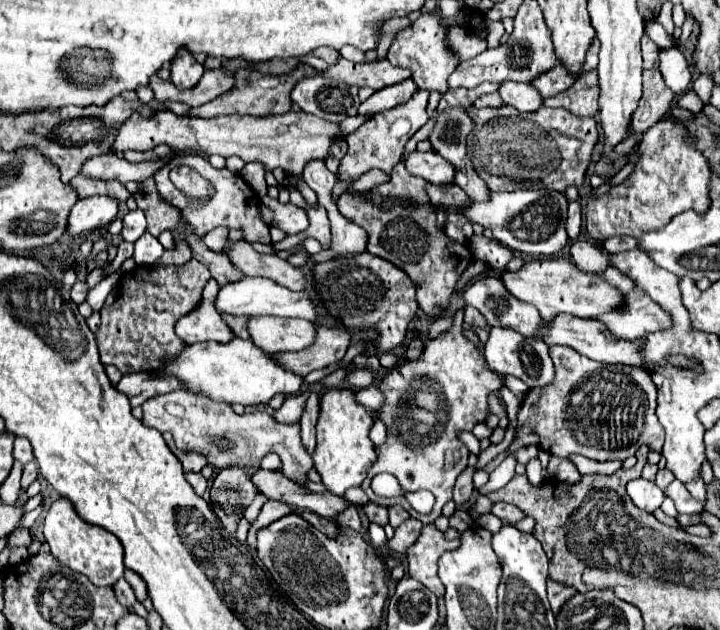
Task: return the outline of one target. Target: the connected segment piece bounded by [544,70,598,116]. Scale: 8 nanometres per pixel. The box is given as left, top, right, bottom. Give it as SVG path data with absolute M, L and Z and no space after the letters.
M596 70L582 74L574 86L554 98L546 98L544 106L566 108L574 116L596 116L598 114L598 76Z

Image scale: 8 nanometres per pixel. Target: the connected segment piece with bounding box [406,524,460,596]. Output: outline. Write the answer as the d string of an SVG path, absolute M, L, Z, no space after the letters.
M432 524L422 528L422 534L410 546L406 552L408 556L408 574L416 580L420 580L430 592L436 596L444 596L445 588L438 578L438 558L448 552L456 550L460 546L459 540L444 540L444 534L436 530Z

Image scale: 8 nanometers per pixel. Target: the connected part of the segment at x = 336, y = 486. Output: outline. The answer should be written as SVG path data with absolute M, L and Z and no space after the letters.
M326 390L322 394L322 414L320 414L318 424L316 424L316 448L314 448L312 460L314 460L314 470L320 474L322 484L330 494L344 496L344 492L348 488L360 486L362 480L366 478L370 464L376 460L374 444L368 438L368 430L372 424L374 424L372 414L354 400L354 392L350 392L350 390Z

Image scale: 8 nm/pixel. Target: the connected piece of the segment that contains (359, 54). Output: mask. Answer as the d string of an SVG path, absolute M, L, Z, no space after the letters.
M344 46L344 48L340 48L340 54L342 54L342 58L352 60L352 62L368 62L366 54L364 54L362 50L358 50L358 48L352 48L352 46Z

